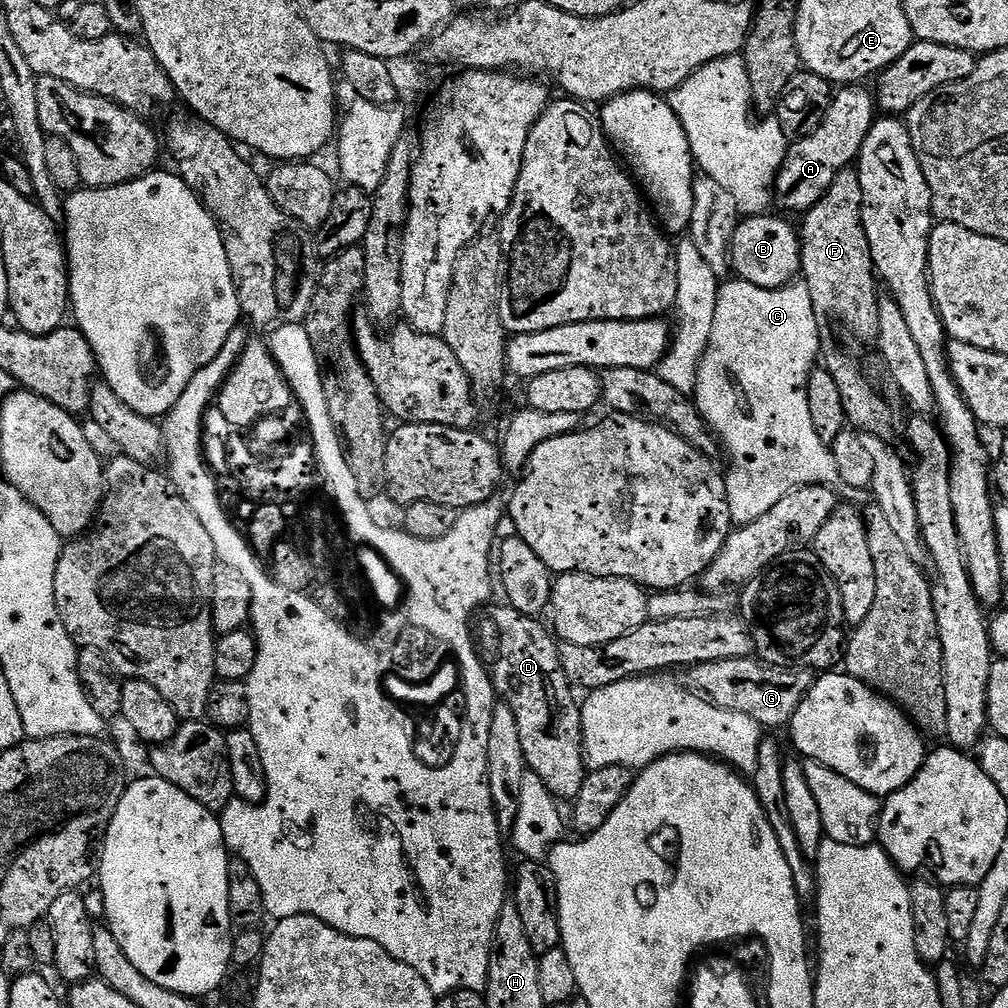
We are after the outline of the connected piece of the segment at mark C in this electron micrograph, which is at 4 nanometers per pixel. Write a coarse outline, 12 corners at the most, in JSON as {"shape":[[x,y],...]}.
{"shape":[[720,285],[694,403],[733,525],[838,477],[808,285]]}

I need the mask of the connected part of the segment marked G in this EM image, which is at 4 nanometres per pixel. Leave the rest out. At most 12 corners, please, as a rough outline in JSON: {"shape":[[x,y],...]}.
{"shape":[[759,658],[687,669],[686,687],[761,729],[791,725],[807,668]]}

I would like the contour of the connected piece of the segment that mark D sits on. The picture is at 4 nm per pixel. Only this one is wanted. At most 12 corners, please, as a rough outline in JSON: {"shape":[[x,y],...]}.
{"shape":[[489,603],[474,639],[527,771],[576,799],[580,704],[537,617]]}

